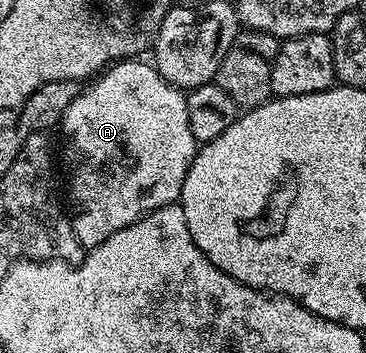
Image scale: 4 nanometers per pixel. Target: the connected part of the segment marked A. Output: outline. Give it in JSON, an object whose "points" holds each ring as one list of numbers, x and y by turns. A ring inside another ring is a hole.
{"points":[[145,60,112,63,75,96,59,123,59,131,65,137,65,154,69,157,73,231,87,248,103,244,107,236,115,236,119,228,127,228,152,210,174,205,180,199,183,180,187,180,187,172,199,149,191,132,191,120,187,120,186,91,163,80,156,66,141,61]]}

